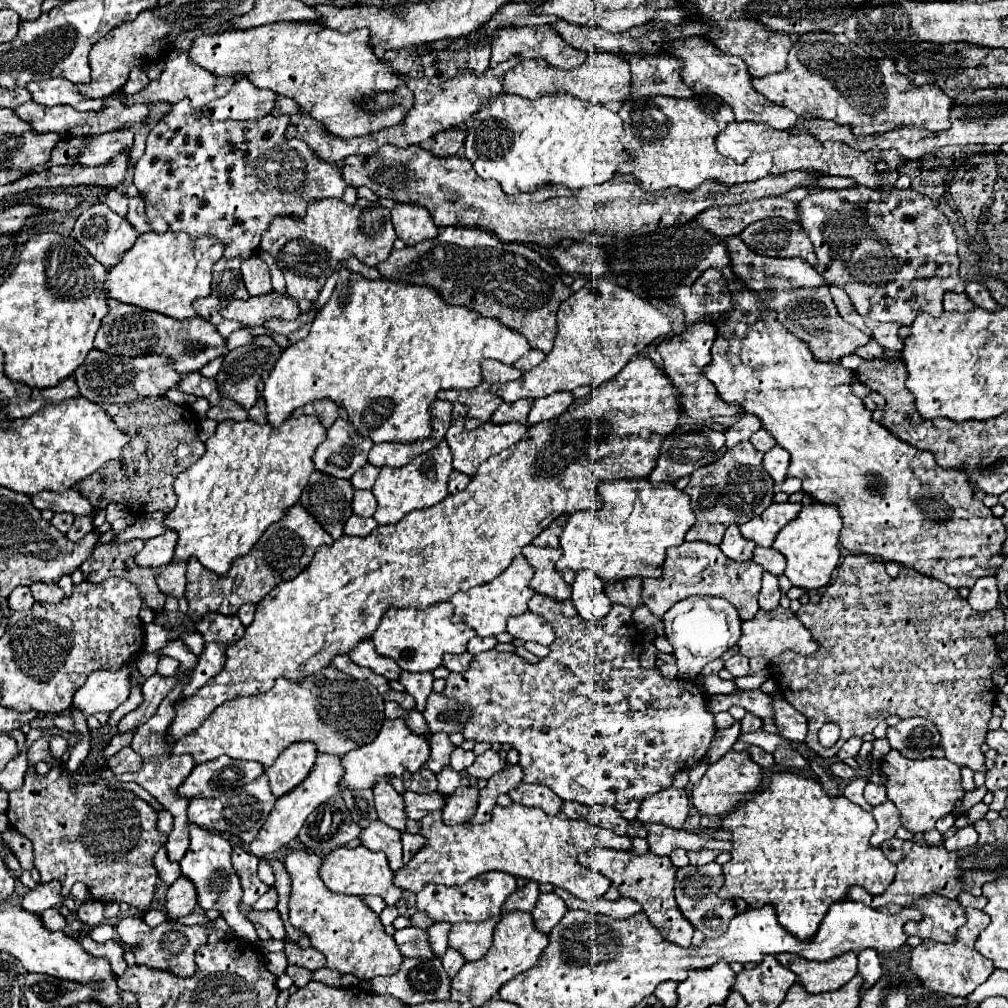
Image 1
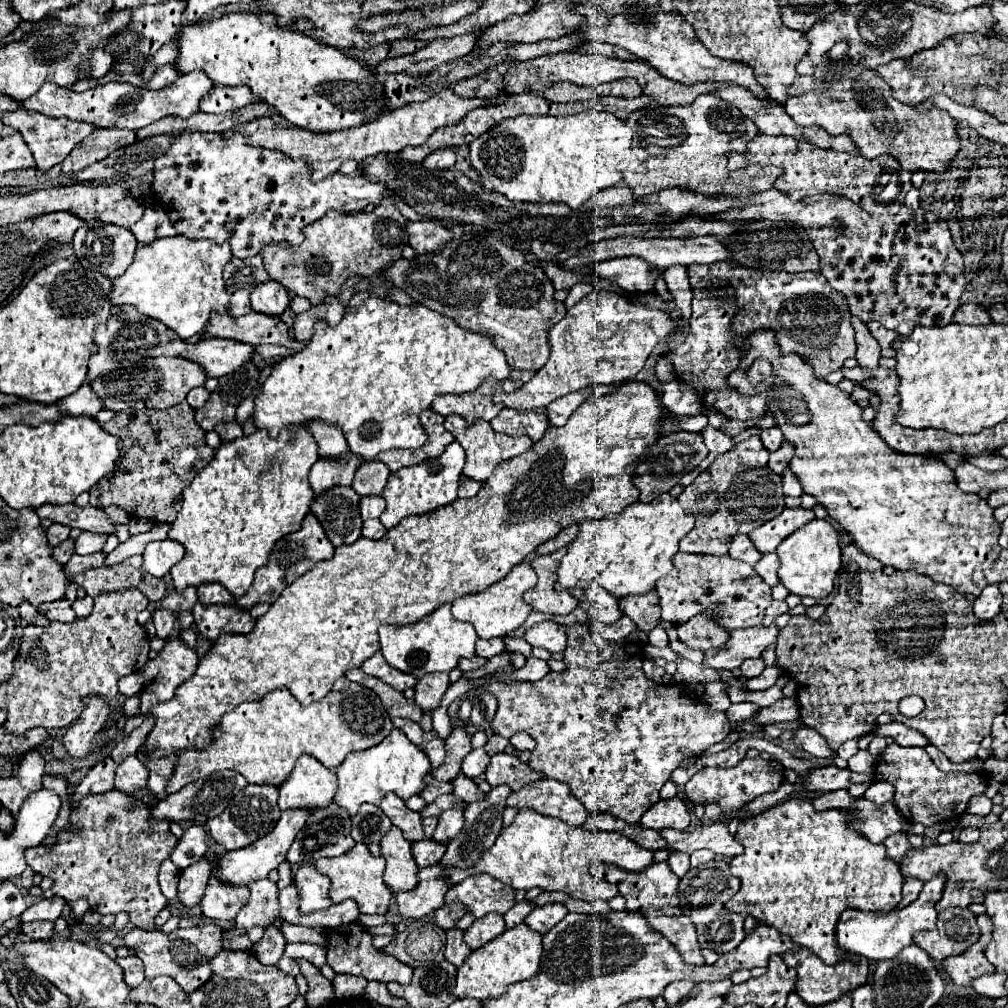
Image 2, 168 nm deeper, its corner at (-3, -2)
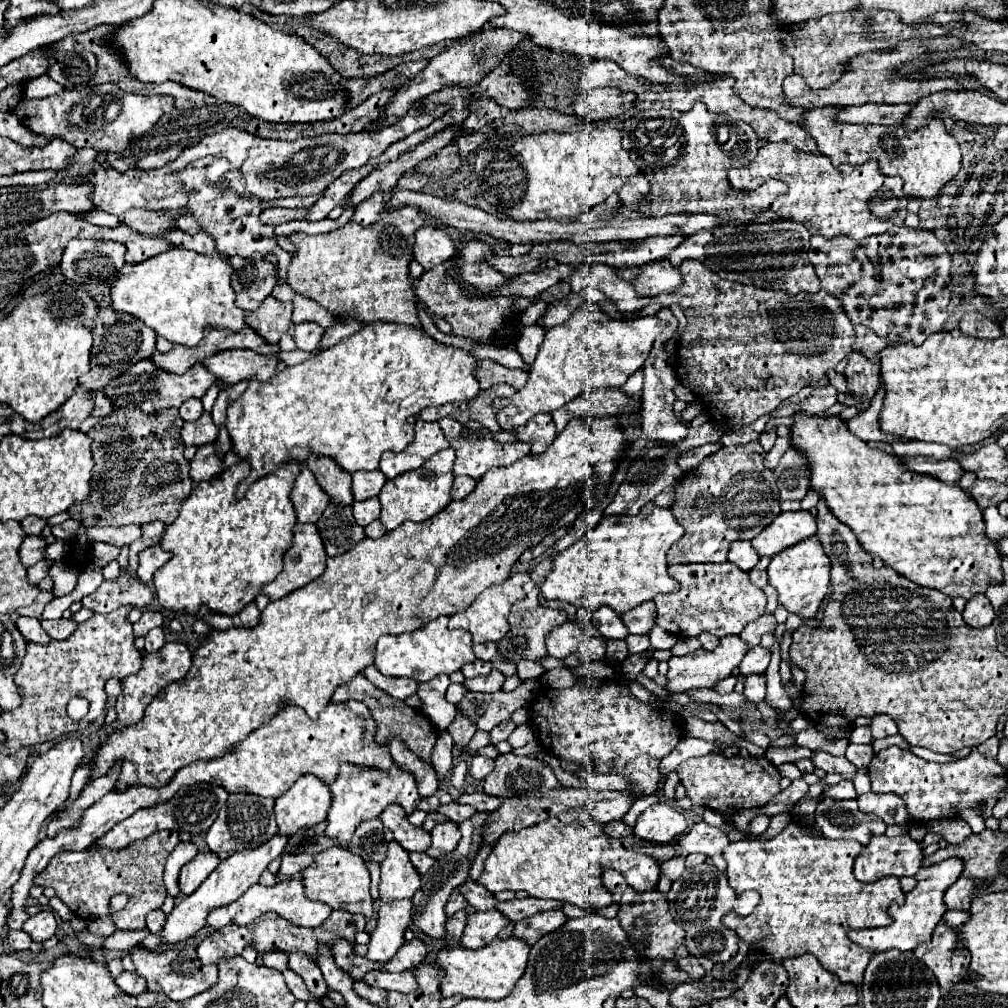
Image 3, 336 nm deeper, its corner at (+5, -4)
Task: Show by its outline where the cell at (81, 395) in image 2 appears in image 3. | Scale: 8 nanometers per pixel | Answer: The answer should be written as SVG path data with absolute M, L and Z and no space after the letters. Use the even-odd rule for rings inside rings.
M93 391L91 399L93 399L93 405L95 405L93 411L91 411L93 417L105 417L105 415L111 413L111 403L109 403L109 399L105 399L105 395L101 395L101 391Z

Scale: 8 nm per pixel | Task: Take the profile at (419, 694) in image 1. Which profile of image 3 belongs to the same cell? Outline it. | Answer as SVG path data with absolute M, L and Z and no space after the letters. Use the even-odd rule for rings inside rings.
M437 675L437 679L417 685L417 697L421 699L421 711L440 731L446 730L457 715L455 705L445 699L445 691L449 685L451 681L447 675Z

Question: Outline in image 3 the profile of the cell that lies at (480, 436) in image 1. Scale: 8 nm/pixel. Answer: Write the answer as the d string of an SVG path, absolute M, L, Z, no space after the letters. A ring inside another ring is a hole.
M443 417L439 421L449 445L455 449L455 465L453 465L453 475L469 475L471 479L479 481L489 469L499 467L499 465L511 465L517 459L529 455L529 443L517 441L517 443L497 443L491 437L491 431L485 429L481 423L477 421L467 421L467 423L457 423L449 417Z

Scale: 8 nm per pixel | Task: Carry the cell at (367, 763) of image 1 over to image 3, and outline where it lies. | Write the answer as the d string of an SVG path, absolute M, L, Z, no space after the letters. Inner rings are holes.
M341 763L339 773L335 781L329 785L333 801L329 807L329 817L327 817L327 835L339 839L341 847L347 847L355 827L365 821L365 819L375 819L379 813L389 805L397 803L405 811L415 811L417 803L421 801L421 795L417 791L417 783L413 779L413 773L403 771L397 763L389 767L389 771L381 771L375 767L361 767L353 763Z

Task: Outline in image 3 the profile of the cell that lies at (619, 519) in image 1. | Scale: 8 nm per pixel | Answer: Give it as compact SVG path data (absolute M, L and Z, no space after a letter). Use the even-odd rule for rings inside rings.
M653 501L641 507L639 515L603 515L601 521L591 527L579 541L575 541L569 549L559 553L553 559L553 571L541 585L541 593L545 599L559 599L567 601L575 607L587 607L589 611L595 611L595 607L607 605L617 615L623 615L625 611L633 609L635 605L653 599L657 593L669 593L679 587L679 583L667 573L667 551L669 547L679 541L685 535L677 519L673 517L671 509L657 507Z

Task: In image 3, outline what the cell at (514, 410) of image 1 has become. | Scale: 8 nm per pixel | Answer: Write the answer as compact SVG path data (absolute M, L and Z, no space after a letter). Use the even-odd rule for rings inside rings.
M545 413L545 415L533 415L529 419L529 423L517 427L517 429L501 429L501 431L493 433L493 439L501 441L501 443L527 441L527 443L531 443L531 453L543 453L555 435L557 435L555 423L551 419L551 415Z

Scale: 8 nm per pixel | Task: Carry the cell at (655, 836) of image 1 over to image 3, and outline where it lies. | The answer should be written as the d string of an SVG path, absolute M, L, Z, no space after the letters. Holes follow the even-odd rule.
M699 821L691 827L691 831L683 833L677 839L677 847L681 855L689 853L703 853L713 859L713 865L719 869L725 869L725 859L723 859L723 849L729 845L729 839L723 831L717 827L707 825L705 821Z

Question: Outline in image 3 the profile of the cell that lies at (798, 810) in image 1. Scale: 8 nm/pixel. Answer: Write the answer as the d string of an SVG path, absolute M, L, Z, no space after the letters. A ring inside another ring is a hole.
M789 823L779 835L775 837L761 837L761 835L747 835L741 841L733 841L723 851L727 861L727 877L733 889L755 889L761 895L759 905L753 909L751 915L739 917L737 913L727 913L723 917L725 927L737 931L741 939L749 945L761 943L761 951L769 953L773 961L781 961L785 957L797 957L803 953L813 953L819 963L839 975L843 983L861 983L865 967L871 959L869 951L861 951L861 947L853 947L845 931L861 929L861 927L881 927L889 925L889 903L897 899L905 899L899 879L889 875L881 877L875 883L861 883L853 875L853 861L863 851L861 843L853 841L829 841L817 829L803 829L797 823Z

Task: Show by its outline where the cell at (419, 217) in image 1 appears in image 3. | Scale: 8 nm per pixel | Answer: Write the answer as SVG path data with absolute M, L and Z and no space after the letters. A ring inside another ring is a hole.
M421 227L415 231L413 257L423 265L423 269L433 269L455 253L455 245L447 231L437 227Z

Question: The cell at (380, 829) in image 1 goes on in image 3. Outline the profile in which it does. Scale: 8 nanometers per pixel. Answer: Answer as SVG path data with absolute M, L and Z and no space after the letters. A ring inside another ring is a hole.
M391 841L387 857L385 861L381 861L381 883L379 883L381 901L413 897L419 885L421 879L417 869L409 861L409 853L397 841Z

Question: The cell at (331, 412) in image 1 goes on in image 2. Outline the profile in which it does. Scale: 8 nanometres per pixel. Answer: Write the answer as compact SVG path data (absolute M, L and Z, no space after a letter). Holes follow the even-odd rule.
M309 421L309 433L319 445L319 457L323 459L339 459L349 453L349 445L341 435L341 429L333 425L325 425L323 421Z

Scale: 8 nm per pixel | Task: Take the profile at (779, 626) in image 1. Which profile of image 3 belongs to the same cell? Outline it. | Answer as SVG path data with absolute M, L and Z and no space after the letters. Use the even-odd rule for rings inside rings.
M727 635L719 639L719 645L713 651L707 649L697 649L695 653L689 653L685 657L671 657L669 659L669 673L667 673L667 691L681 693L693 687L711 687L715 681L725 679L735 667L739 667L741 659L749 651L749 645L739 637L739 635Z

